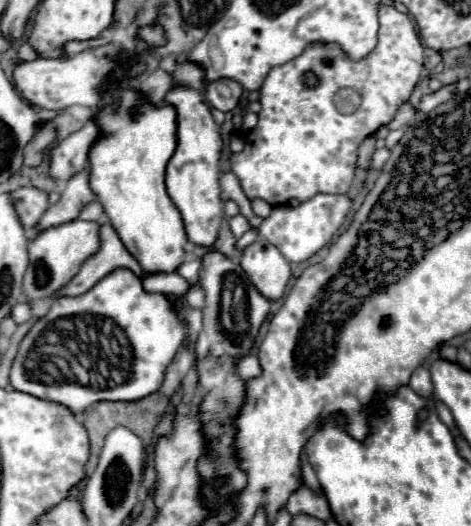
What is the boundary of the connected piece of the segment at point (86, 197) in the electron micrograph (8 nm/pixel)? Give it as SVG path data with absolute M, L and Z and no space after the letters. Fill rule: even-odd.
M81 171L75 177L71 177L61 193L61 199L49 207L49 211L41 217L39 227L47 229L47 227L55 227L67 221L73 221L79 217L79 211L83 209L83 205L95 201L97 195L91 191L89 187L89 171Z

